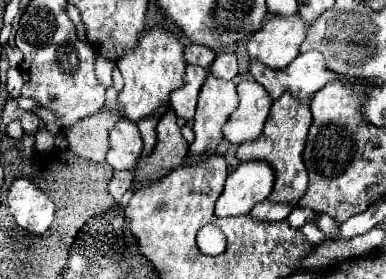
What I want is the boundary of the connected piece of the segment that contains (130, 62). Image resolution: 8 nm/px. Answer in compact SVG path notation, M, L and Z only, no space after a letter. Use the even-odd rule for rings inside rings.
M153 27L139 39L139 45L133 51L117 59L117 67L125 77L125 87L119 91L117 101L123 107L123 115L127 119L139 121L157 113L159 107L165 107L169 103L171 91L181 85L181 77L185 73L183 45L169 31Z

